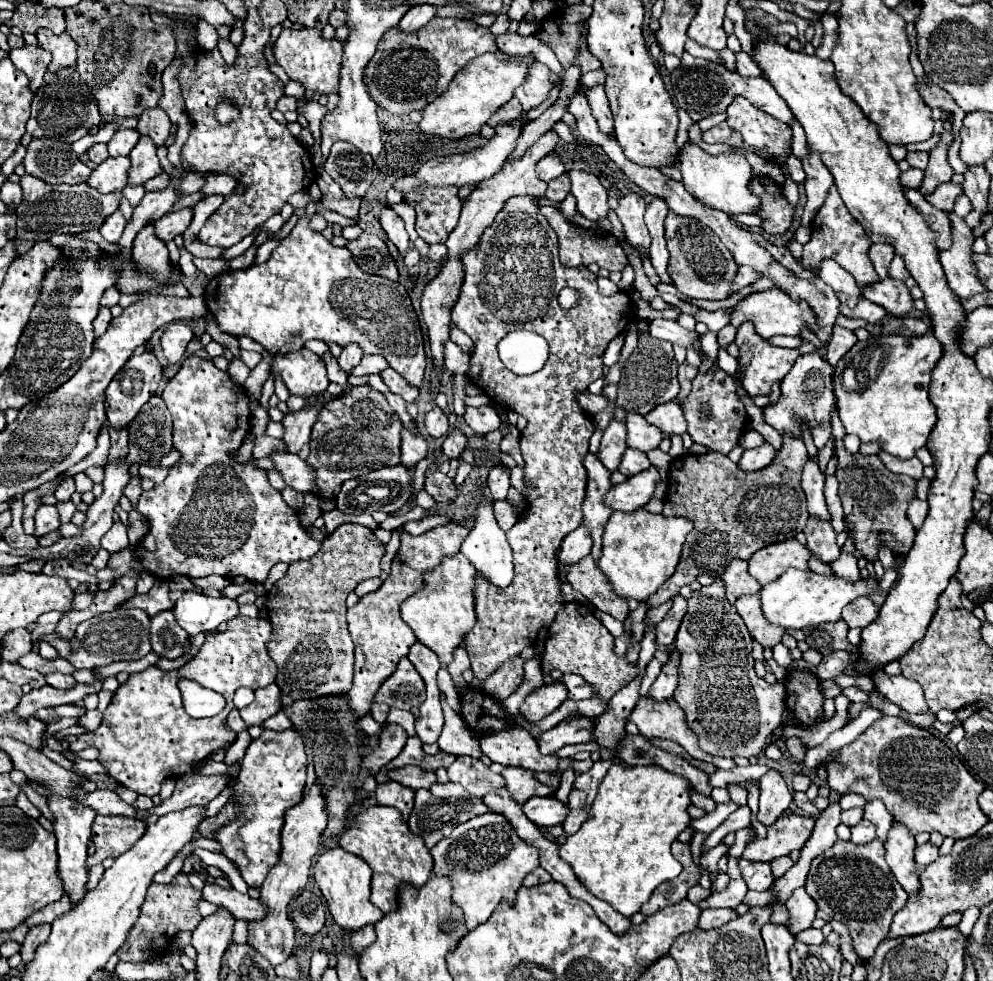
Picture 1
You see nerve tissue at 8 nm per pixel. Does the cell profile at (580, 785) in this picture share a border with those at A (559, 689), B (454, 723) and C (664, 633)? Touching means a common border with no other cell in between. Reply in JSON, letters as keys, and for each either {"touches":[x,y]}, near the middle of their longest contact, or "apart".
{"A":"apart","B":"apart","C":"apart"}

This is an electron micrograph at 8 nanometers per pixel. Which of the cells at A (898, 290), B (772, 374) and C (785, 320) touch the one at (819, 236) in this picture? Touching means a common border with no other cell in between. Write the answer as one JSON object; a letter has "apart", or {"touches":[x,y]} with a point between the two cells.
{"A":{"touches":[870,285]},"B":"apart","C":"apart"}

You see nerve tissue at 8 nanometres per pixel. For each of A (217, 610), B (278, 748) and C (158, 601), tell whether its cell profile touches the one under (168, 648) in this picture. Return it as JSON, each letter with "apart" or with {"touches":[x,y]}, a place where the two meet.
{"A":{"touches":[179,624]},"B":"apart","C":{"touches":[161,610]}}

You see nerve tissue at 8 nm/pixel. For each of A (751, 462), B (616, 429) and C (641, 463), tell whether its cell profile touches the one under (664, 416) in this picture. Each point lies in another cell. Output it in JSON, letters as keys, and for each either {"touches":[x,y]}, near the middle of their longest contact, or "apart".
{"A":"apart","B":"apart","C":"apart"}

